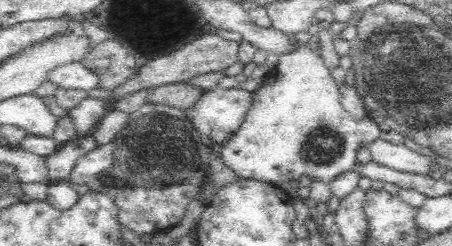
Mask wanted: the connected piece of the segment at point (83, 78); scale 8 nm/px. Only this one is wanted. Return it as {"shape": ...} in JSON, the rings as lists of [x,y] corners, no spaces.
{"shape":[[[71,61],[59,67],[53,67],[45,75],[45,83],[51,83],[55,87],[63,89],[79,89],[90,91],[97,88],[98,76],[86,68],[81,62]]]}

